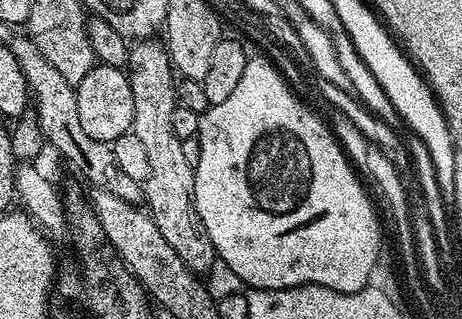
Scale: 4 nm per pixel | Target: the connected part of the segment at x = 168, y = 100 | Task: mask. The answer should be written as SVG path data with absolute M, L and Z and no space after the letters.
M138 40L129 47L128 77L134 97L134 124L132 132L144 144L148 156L148 180L144 183L144 206L150 219L160 228L160 236L172 244L176 256L184 260L186 267L195 272L203 272L216 262L214 245L204 228L194 203L194 167L195 163L186 159L183 139L172 132L172 112L176 105L176 74L170 64L170 54L165 45L158 40Z

